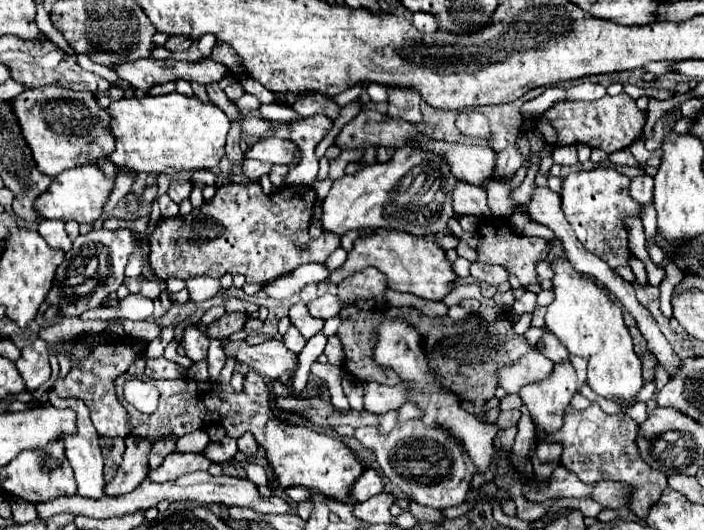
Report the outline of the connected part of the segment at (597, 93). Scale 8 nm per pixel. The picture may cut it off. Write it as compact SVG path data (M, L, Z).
M579 83L567 89L567 99L569 101L597 101L607 95L607 89L603 85L595 83Z

